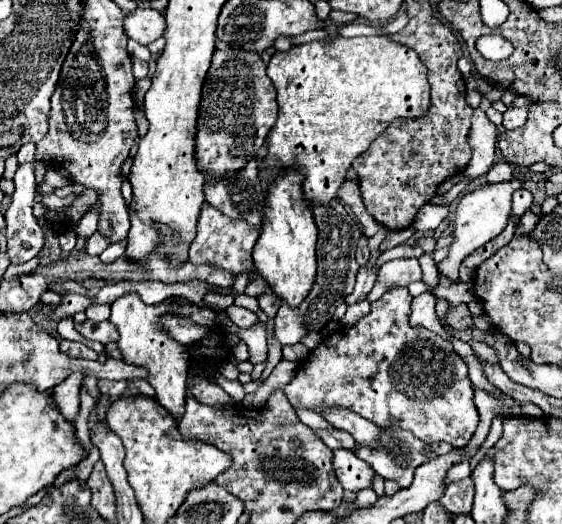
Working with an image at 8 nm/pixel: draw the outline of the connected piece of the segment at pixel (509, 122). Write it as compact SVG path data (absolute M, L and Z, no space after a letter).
M509 108L505 114L503 114L503 126L505 130L515 130L515 128L521 128L527 120L527 108Z

